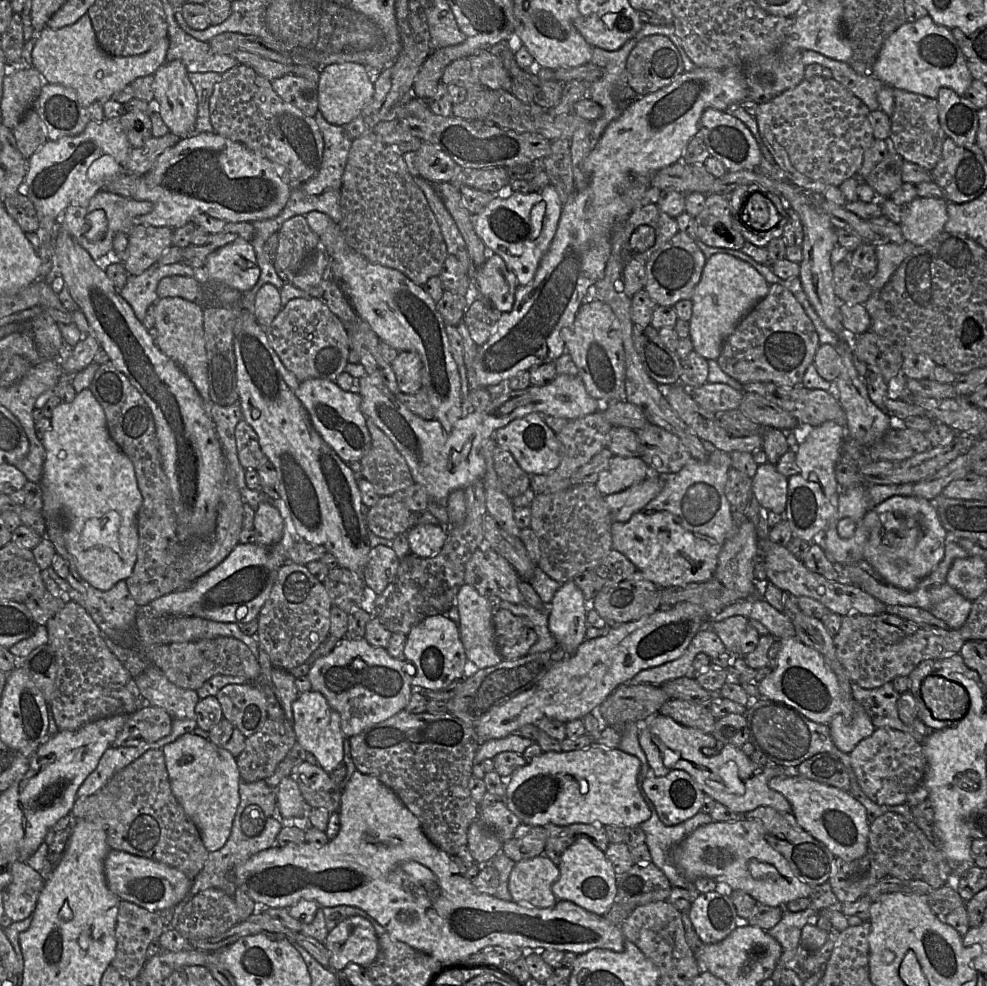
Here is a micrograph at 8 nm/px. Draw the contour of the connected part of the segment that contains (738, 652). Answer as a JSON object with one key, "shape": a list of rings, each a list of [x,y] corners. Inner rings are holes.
{"shape":[[[731,616],[717,622],[709,619],[706,626],[713,629],[733,657],[744,658],[758,645],[760,635],[744,616]]]}

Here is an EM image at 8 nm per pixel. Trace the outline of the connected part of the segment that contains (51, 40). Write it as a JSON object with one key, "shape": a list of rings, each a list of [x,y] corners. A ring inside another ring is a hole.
{"shape":[[[86,13],[76,23],[59,29],[44,27],[40,38],[32,50],[32,67],[39,71],[44,81],[49,84],[62,85],[75,90],[80,104],[87,107],[94,102],[102,102],[124,89],[139,77],[154,75],[157,69],[166,62],[169,39],[164,37],[149,51],[127,57],[112,56],[104,52],[97,42],[97,38],[89,15]]]}

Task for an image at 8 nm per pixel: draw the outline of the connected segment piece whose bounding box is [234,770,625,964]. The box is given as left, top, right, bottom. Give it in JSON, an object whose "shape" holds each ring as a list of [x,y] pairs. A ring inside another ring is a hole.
{"shape":[[[358,770],[354,771],[342,791],[341,806],[338,813],[341,827],[338,835],[334,839],[330,840],[326,844],[304,842],[300,844],[289,844],[284,847],[274,845],[269,849],[263,850],[238,866],[234,874],[236,885],[242,888],[254,900],[254,902],[261,907],[288,909],[301,900],[316,901],[321,907],[335,907],[341,905],[357,907],[376,920],[385,929],[386,933],[390,935],[390,937],[432,956],[442,964],[465,960],[489,946],[519,948],[526,950],[526,952],[528,952],[528,950],[544,949],[560,950],[564,952],[572,952],[576,955],[584,954],[595,948],[607,949],[614,952],[622,952],[624,950],[625,937],[620,925],[610,922],[603,916],[588,912],[574,903],[561,900],[557,901],[557,903],[551,908],[540,909],[521,906],[513,901],[504,901],[495,896],[480,892],[469,879],[459,873],[458,867],[453,862],[452,857],[428,839],[422,830],[418,818],[402,803],[395,792],[385,786],[375,776],[361,773]]]}

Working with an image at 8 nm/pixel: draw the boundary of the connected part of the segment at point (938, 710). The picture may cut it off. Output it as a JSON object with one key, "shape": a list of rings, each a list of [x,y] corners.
{"shape":[[[929,675],[923,680],[921,696],[933,717],[939,720],[962,720],[970,708],[967,690],[938,675]]]}

